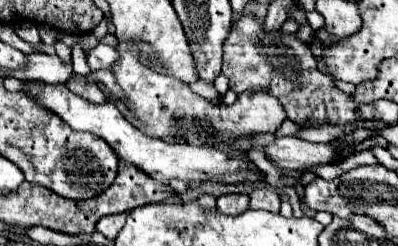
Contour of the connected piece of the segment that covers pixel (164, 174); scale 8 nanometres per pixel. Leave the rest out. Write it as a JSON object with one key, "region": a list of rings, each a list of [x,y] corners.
{"region":[[[30,82],[26,92],[32,94],[34,98],[38,98],[38,102],[42,102],[42,106],[46,106],[54,114],[58,114],[70,128],[86,130],[86,132],[92,132],[92,134],[100,136],[102,140],[106,140],[106,144],[116,152],[120,162],[126,162],[126,164],[140,168],[152,180],[158,180],[158,182],[172,182],[172,180],[208,182],[208,180],[212,180],[212,182],[228,182],[228,184],[230,182],[244,182],[244,180],[250,180],[250,182],[260,180],[258,174],[250,172],[246,154],[236,154],[234,158],[230,158],[218,150],[186,146],[182,142],[170,144],[164,140],[148,138],[140,130],[136,130],[112,102],[106,102],[102,106],[94,106],[94,104],[78,98],[76,94],[72,94],[62,84],[52,86],[52,84]]]}

